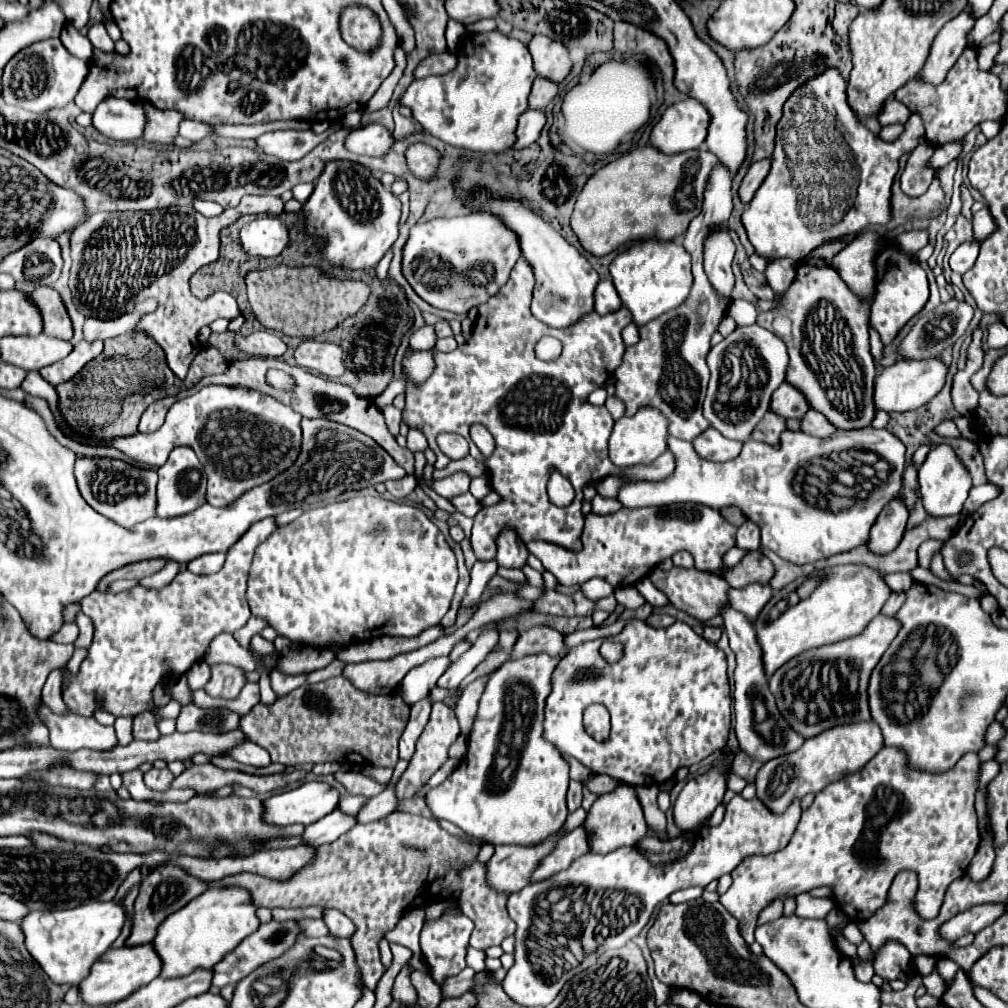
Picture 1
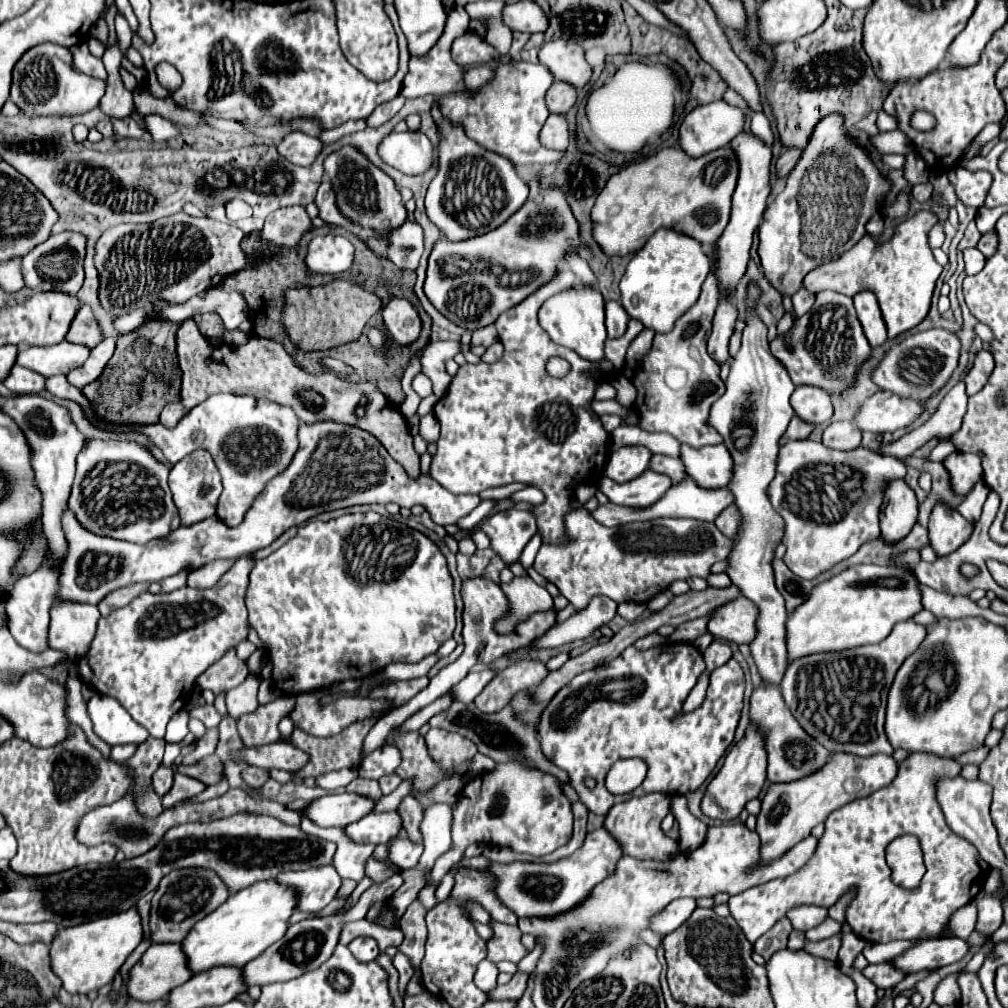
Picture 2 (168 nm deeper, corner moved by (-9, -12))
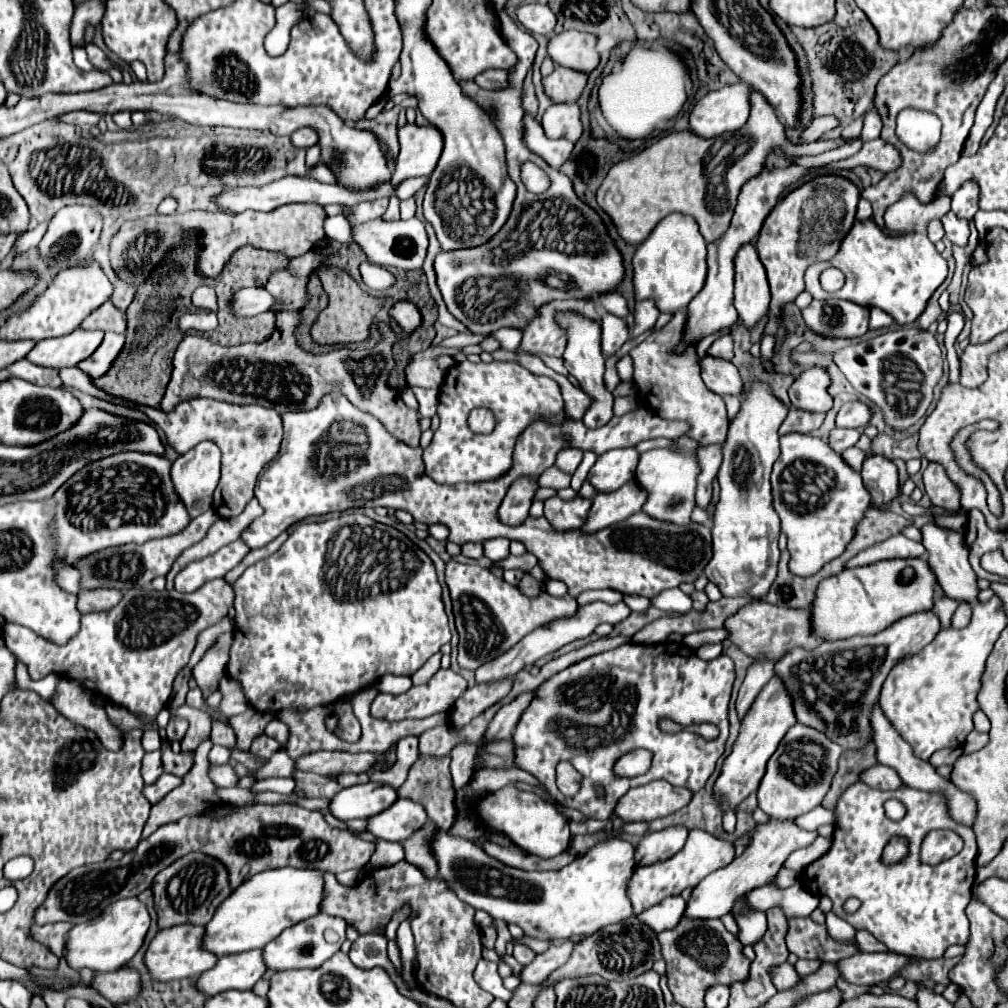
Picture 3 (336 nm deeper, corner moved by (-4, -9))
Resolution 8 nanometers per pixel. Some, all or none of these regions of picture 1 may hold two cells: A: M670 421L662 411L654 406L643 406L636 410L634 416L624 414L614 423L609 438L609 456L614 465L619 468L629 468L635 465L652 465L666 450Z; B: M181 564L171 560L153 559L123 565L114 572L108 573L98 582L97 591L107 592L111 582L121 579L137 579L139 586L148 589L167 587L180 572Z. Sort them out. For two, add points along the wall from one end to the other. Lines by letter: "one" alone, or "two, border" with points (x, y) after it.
A: one
B: two, border (169, 560), (161, 568), (140, 580)

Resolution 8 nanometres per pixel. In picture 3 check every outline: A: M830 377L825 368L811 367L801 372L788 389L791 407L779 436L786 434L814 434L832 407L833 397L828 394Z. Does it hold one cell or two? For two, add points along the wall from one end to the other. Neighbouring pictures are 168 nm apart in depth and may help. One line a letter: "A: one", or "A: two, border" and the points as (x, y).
A: two, border (791, 407), (808, 411), (825, 414)

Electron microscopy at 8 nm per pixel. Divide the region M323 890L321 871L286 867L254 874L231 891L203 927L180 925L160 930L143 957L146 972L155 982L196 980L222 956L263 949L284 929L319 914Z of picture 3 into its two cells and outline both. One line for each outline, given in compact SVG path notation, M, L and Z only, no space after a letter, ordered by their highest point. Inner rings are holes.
M286 867L254 874L233 889L215 910L212 919L203 925L202 949L215 954L218 959L263 949L284 929L319 914L323 890L321 871Z
M194 925L172 926L160 930L150 942L143 961L147 973L155 982L170 982L182 979L198 979L199 975L211 970L218 956L202 949L203 927Z

